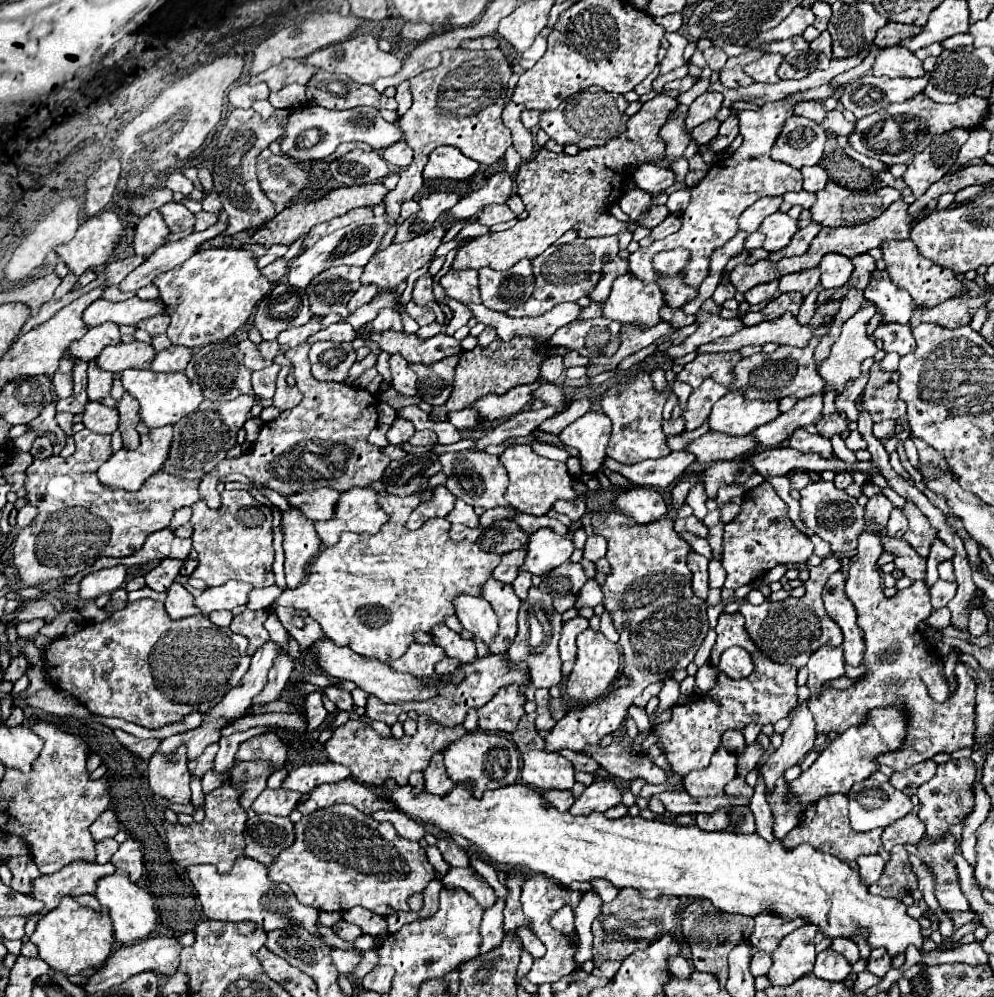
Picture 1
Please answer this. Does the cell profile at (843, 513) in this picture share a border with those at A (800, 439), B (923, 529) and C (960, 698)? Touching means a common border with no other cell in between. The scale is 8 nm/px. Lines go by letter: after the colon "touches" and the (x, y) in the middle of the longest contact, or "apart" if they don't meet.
A: apart
B: apart
C: touches (858, 536)

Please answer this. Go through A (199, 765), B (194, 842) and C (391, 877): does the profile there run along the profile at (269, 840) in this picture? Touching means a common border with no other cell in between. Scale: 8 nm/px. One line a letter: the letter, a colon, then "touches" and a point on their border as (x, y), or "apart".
A: apart
B: touches (243, 837)
C: touches (285, 847)

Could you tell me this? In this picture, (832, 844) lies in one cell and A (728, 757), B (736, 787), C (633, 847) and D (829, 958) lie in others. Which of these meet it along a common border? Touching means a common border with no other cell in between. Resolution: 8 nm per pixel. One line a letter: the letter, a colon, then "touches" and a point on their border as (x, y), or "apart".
A: apart
B: apart
C: touches (815, 848)
D: apart

